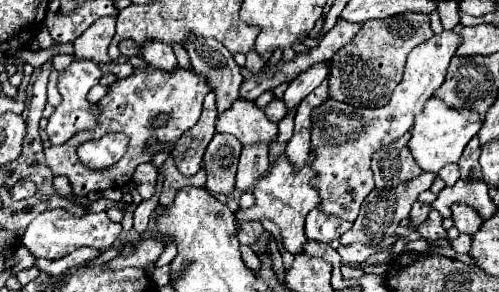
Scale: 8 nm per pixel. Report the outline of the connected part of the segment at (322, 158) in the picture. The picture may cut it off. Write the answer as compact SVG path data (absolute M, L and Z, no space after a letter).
M443 31L433 35L425 43L417 45L405 65L405 75L401 85L393 91L389 105L379 109L355 109L347 103L337 103L329 99L313 111L313 131L311 131L311 149L315 151L317 159L313 161L313 169L317 177L313 185L319 189L321 195L321 209L341 219L355 221L359 215L359 207L363 199L373 191L373 171L371 171L371 153L377 151L381 145L391 143L393 139L401 137L413 127L415 115L423 109L425 101L439 89L445 81L447 67L451 57L457 53L461 45L461 35L453 31Z

